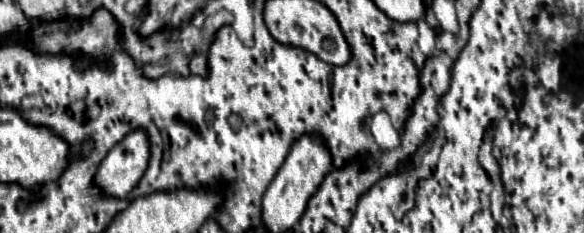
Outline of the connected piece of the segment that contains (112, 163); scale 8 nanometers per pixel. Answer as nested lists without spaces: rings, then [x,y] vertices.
[[[133,131],[105,155],[97,167],[93,183],[103,195],[123,199],[143,177],[147,163],[147,135],[143,135],[143,131]]]

